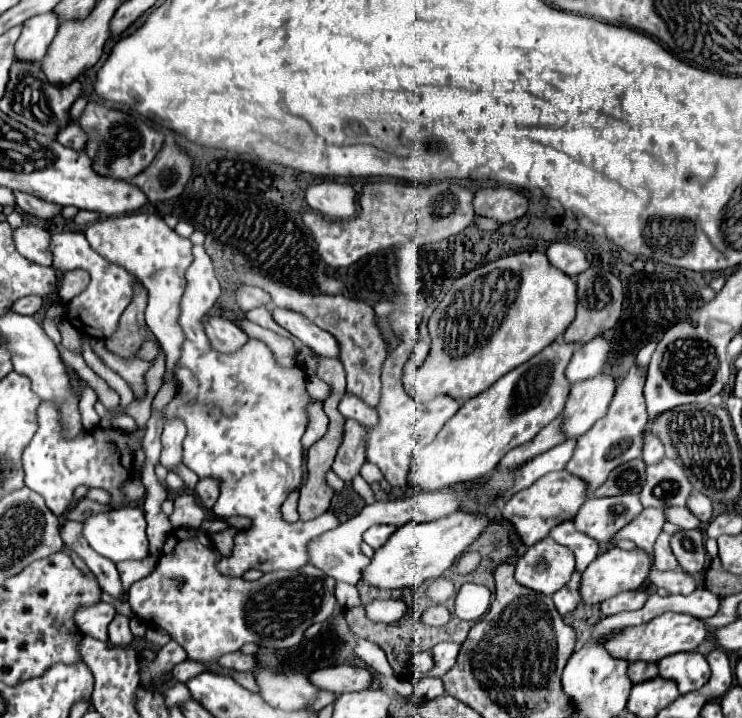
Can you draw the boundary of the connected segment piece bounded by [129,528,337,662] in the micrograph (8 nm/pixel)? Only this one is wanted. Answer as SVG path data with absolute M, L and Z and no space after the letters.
M179 528L179 540L169 536L163 554L155 566L155 570L133 582L129 588L129 604L131 610L145 622L153 622L155 626L167 630L173 640L185 648L191 660L197 662L213 662L221 654L239 650L245 642L255 642L261 648L293 648L301 642L305 630L315 622L325 622L337 606L335 600L335 580L325 576L319 568L307 564L297 570L275 570L263 574L257 582L247 582L243 578L223 576L215 570L215 558L221 554L215 550L213 542L201 530Z

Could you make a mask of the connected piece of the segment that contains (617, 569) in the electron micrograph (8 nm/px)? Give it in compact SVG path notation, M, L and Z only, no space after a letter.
M617 546L605 550L601 556L597 556L587 570L581 576L581 586L579 586L579 594L581 594L581 602L583 604L601 604L603 600L607 600L609 596L615 596L617 592L625 592L625 590L637 590L645 578L647 572L651 568L651 560L649 556L641 550L621 550Z

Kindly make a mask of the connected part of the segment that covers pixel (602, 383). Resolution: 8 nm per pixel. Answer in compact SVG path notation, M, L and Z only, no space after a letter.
M599 374L593 380L573 384L567 404L563 408L563 432L565 440L577 440L583 436L599 418L607 414L615 392L615 380Z

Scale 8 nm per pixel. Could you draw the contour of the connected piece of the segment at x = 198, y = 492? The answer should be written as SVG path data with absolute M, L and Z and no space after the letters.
M199 480L199 484L195 486L195 496L203 508L211 510L215 500L219 498L219 482L217 480Z

